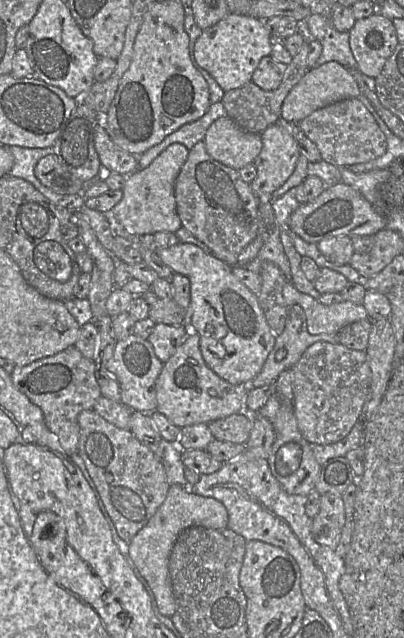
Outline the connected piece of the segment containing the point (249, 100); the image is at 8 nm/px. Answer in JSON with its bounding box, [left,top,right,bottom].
[221,40,309,134]

